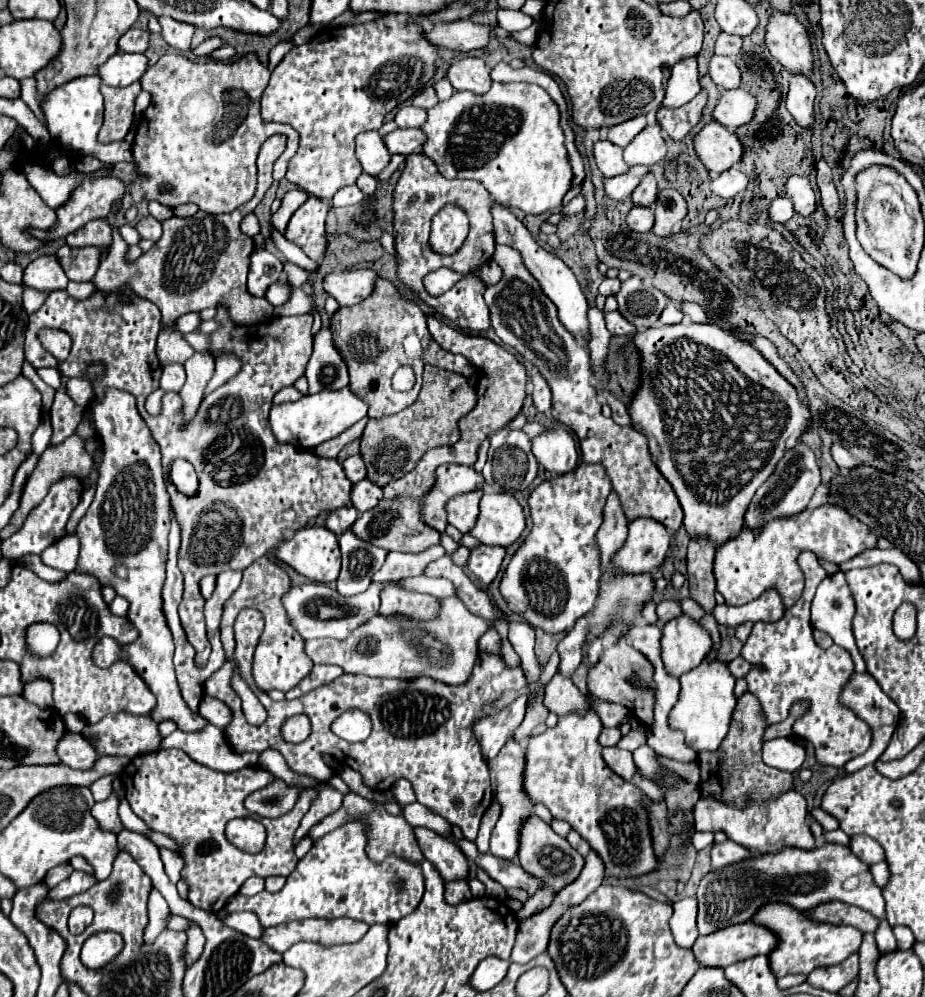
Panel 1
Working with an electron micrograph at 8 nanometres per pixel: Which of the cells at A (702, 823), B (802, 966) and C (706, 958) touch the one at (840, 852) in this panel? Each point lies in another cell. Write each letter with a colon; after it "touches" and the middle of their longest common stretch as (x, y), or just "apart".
A: touches (785, 847)
B: touches (778, 902)
C: touches (724, 927)

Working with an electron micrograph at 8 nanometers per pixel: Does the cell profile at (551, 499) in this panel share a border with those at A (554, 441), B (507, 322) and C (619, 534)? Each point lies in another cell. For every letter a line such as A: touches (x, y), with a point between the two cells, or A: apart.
A: touches (564, 474)
B: touches (605, 471)
C: touches (598, 530)

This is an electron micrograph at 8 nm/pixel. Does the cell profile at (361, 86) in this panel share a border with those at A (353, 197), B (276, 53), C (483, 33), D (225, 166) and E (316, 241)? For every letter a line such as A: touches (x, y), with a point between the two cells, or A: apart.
A: touches (340, 188)
B: touches (281, 59)
C: touches (430, 41)
D: touches (260, 100)
E: touches (320, 198)

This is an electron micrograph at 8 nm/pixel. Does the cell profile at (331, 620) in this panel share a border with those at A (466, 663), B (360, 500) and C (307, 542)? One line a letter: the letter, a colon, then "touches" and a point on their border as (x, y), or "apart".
A: touches (345, 637)
B: apart
C: touches (322, 583)

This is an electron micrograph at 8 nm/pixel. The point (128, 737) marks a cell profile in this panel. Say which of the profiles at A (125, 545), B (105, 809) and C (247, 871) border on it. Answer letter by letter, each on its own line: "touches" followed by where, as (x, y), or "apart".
A: touches (153, 718)
B: apart
C: touches (144, 753)

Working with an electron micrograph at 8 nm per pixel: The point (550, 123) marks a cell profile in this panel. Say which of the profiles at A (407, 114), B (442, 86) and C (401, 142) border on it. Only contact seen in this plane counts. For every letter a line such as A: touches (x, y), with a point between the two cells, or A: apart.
A: touches (426, 118)
B: touches (448, 98)
C: touches (426, 139)

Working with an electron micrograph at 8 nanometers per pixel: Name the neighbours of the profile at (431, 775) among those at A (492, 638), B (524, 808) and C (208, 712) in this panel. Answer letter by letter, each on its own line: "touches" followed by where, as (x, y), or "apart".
A: touches (490, 654)
B: touches (489, 772)
C: touches (225, 704)

